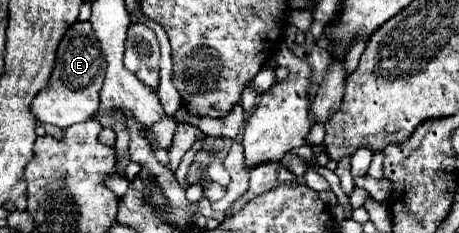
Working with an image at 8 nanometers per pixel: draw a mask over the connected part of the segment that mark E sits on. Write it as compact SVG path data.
M74 23L62 37L56 53L56 65L52 71L52 83L48 83L32 101L30 111L40 123L56 125L58 129L68 129L70 125L88 121L98 111L98 93L104 81L104 53L90 23Z

